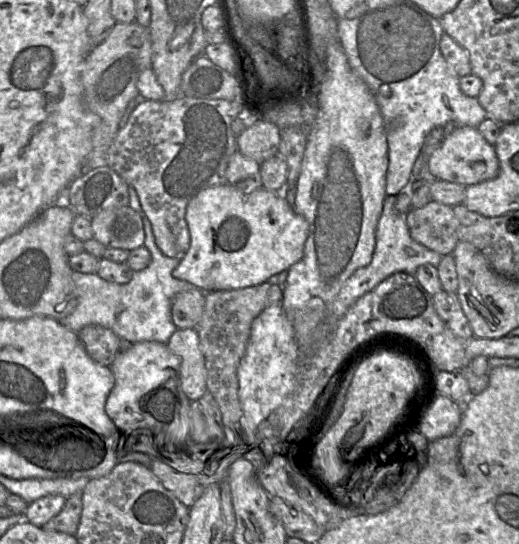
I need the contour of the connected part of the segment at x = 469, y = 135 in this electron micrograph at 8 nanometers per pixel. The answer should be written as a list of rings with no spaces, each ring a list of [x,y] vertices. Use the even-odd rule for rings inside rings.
[[[459,125],[443,138],[426,162],[426,173],[435,179],[469,186],[493,179],[500,172],[494,145],[491,145],[476,127]]]

